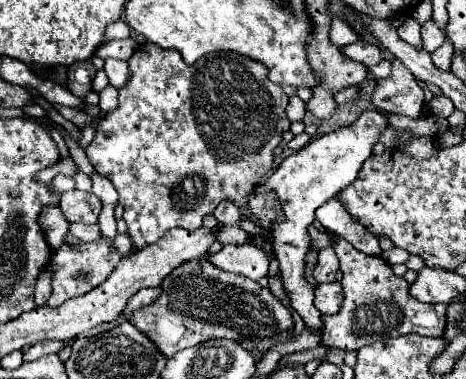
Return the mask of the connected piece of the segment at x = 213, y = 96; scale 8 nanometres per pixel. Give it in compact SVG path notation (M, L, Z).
M143 43L131 55L129 69L131 69L131 77L129 77L127 85L119 91L119 107L115 111L107 113L101 119L101 123L99 123L99 127L95 131L95 137L87 147L87 157L89 157L91 165L99 173L107 175L113 181L113 185L115 185L115 189L119 193L119 203L125 207L123 219L127 223L127 231L129 231L135 247L143 249L143 247L159 241L173 227L197 229L201 225L203 215L213 213L215 207L223 199L235 201L235 205L239 209L247 209L247 195L249 195L247 191L251 191L259 183L259 179L269 173L269 169L273 165L273 149L281 143L283 131L287 131L289 125L291 125L289 119L285 117L285 107L289 103L289 97L283 93L281 87L273 85L267 79L267 67L263 67L261 63L251 61L251 59L247 59L243 55L235 55L235 53L211 53L207 57L199 59L195 65L187 65L187 63L183 63L179 51L175 51L175 49L159 49L155 43Z

